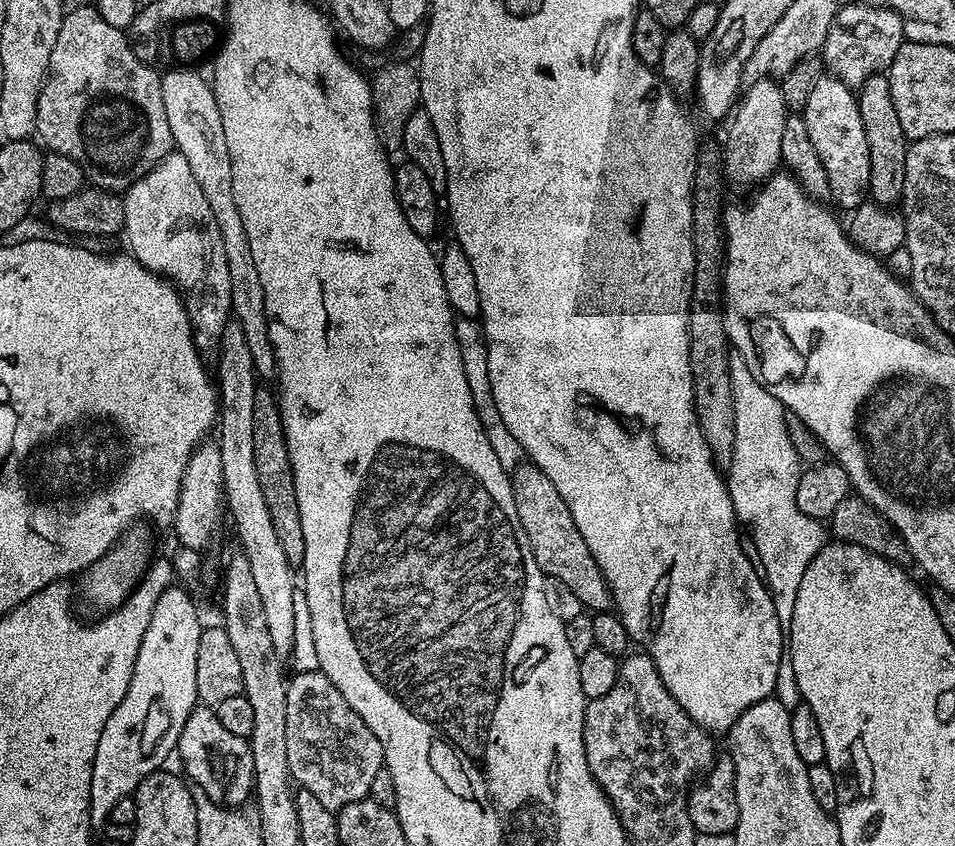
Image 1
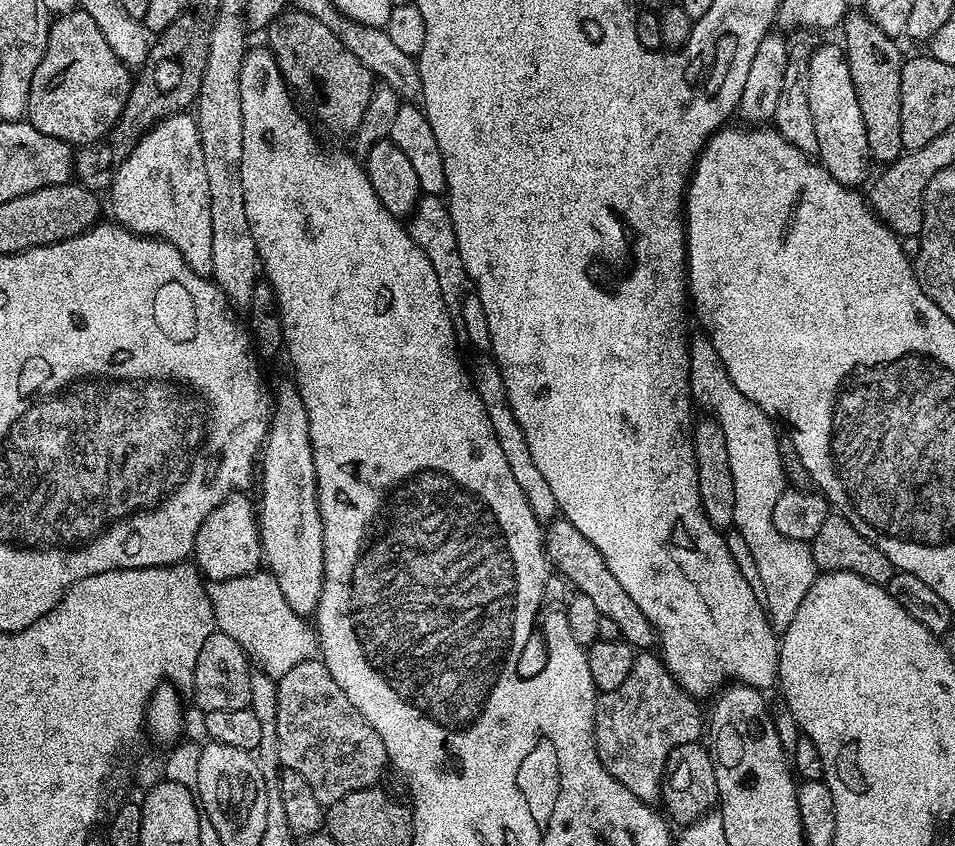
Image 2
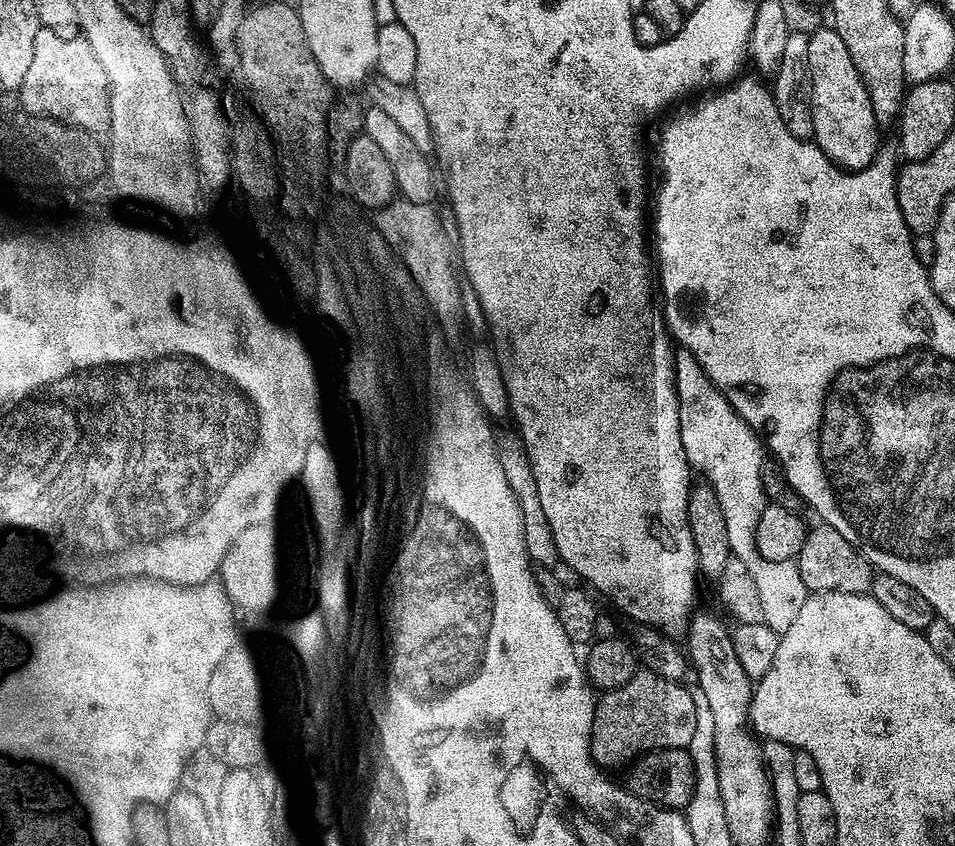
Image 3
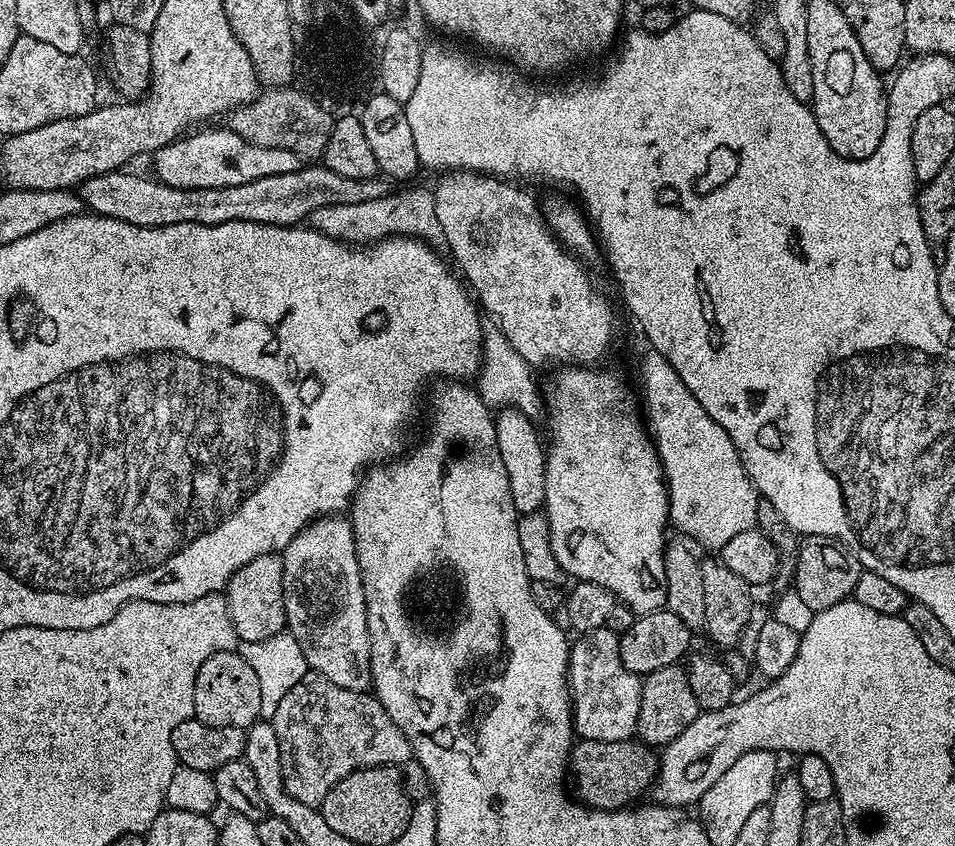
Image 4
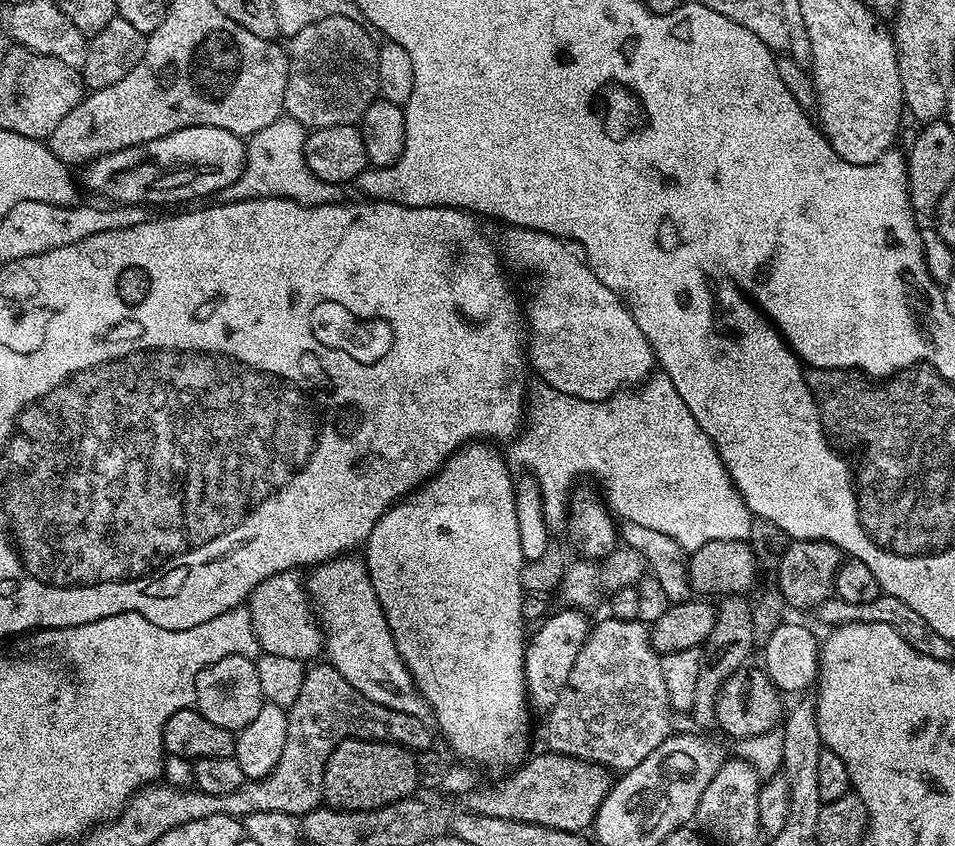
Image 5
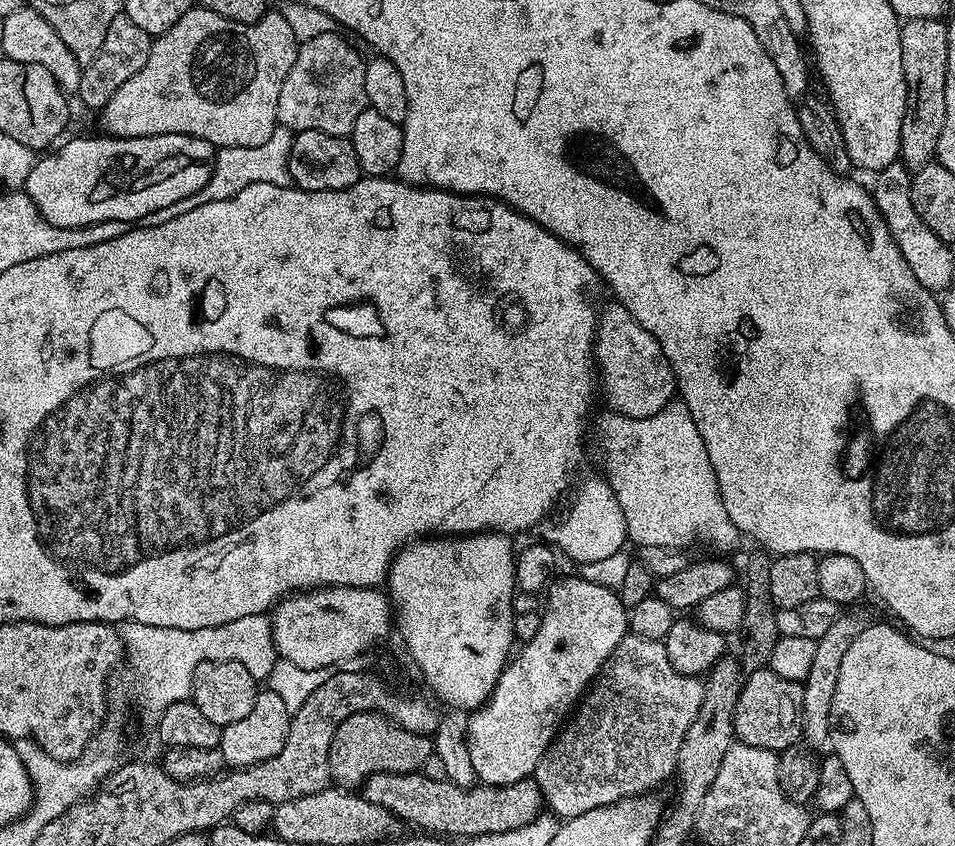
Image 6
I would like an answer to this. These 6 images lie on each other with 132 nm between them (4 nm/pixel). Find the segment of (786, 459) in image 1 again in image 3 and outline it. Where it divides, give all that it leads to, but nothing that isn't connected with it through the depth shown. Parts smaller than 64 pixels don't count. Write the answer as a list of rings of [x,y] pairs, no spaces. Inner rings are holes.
[[[677,351],[674,359],[676,397],[686,458],[699,475],[701,472],[708,479],[707,487],[716,496],[718,506],[722,506],[722,514],[726,518],[726,538],[730,542],[733,557],[743,562],[745,570],[758,586],[763,624],[782,634],[794,626],[810,593],[806,582],[802,582],[799,563],[791,560],[770,562],[762,558],[756,545],[758,518],[762,518],[766,503],[760,477],[766,459],[765,445],[758,433],[732,409],[727,398],[710,382],[700,363],[689,352]]]

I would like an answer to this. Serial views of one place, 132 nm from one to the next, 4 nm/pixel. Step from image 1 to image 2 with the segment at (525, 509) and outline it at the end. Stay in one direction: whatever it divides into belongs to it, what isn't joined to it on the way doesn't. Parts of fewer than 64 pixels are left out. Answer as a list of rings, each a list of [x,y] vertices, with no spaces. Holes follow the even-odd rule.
[[[556,518],[543,529],[544,533],[544,554],[548,558],[549,565],[559,575],[569,580],[571,587],[577,593],[585,595],[595,603],[600,616],[610,618],[618,626],[621,637],[637,650],[648,650],[657,643],[658,637],[656,627],[648,621],[646,614],[638,610],[634,598],[622,590],[622,582],[610,574],[610,566],[606,566],[606,558],[578,530],[578,526],[571,524],[569,520]],[[549,527],[549,528],[548,528]]]

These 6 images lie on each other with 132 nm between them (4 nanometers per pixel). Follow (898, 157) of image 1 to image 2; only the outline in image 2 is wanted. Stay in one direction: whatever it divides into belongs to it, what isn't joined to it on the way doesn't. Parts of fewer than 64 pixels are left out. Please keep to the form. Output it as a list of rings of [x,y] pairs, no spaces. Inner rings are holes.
[[[860,10],[849,11],[842,25],[842,47],[848,65],[850,66],[850,78],[854,78],[854,94],[858,94],[858,107],[862,110],[862,122],[866,122],[866,142],[868,143],[868,155],[880,166],[887,166],[904,152],[902,146],[902,66],[905,57],[900,56],[900,48],[893,37],[883,32],[867,14]]]

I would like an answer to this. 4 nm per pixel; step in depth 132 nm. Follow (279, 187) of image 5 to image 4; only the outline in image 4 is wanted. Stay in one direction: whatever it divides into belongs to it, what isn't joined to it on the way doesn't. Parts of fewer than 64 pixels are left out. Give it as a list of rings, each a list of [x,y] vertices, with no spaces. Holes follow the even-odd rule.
[[[412,188],[409,192],[389,191],[382,198],[370,198],[370,202],[353,202],[350,206],[322,206],[322,210],[314,210],[310,217],[310,226],[316,232],[326,234],[335,240],[343,240],[353,246],[368,246],[377,240],[390,236],[414,236],[417,240],[433,246],[444,244],[442,226],[438,226],[438,213],[434,211],[435,191],[424,188]]]

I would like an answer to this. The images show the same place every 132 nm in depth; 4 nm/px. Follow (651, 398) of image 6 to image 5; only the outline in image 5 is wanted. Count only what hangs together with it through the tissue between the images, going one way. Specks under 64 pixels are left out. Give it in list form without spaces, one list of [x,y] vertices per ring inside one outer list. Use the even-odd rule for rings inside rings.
[[[509,227],[507,231],[504,248],[502,244],[503,259],[509,265],[512,263],[516,268],[525,268],[537,276],[536,296],[529,298],[528,312],[526,308],[526,355],[531,371],[535,375],[537,372],[543,383],[559,393],[584,401],[602,401],[619,391],[643,384],[653,375],[654,357],[650,342],[646,342],[646,334],[638,330],[638,322],[634,322],[630,310],[617,298],[614,290],[598,282],[587,260],[569,241],[529,228]]]

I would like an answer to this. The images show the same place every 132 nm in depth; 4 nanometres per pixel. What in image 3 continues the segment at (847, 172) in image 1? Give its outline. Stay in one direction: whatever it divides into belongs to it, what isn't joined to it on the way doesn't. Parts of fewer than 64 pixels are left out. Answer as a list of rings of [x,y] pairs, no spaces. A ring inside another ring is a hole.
[[[821,26],[808,37],[808,74],[812,82],[812,121],[814,122],[814,142],[830,157],[835,164],[845,170],[865,168],[872,164],[872,159],[882,147],[880,141],[881,125],[876,122],[876,115],[870,106],[866,86],[846,50],[846,42],[838,38],[835,28]]]

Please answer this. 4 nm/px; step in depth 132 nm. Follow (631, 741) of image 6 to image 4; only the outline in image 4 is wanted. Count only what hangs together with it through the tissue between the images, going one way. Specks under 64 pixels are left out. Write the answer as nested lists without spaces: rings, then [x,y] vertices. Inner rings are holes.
[[[603,627],[577,635],[568,650],[568,694],[572,702],[572,727],[581,740],[622,742],[636,736],[638,710],[642,702],[642,680],[622,666],[619,635]]]

